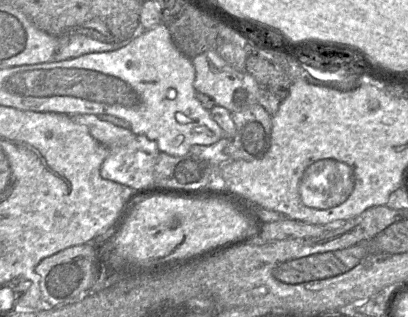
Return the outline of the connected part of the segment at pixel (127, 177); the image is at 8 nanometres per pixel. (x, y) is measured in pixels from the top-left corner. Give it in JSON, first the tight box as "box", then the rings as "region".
{"box":[100,135,160,190],"region":[[[144,135],[124,145],[107,146],[109,153],[100,174],[103,179],[135,190],[154,184],[154,167],[160,153],[157,144]]]}

